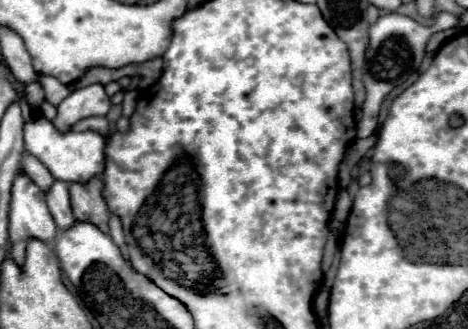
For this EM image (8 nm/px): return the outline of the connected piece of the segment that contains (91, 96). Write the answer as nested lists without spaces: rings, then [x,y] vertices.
[[[93,84],[81,90],[73,90],[59,106],[53,126],[59,132],[69,132],[73,124],[87,116],[105,116],[111,108],[111,100],[105,94],[103,86]]]

